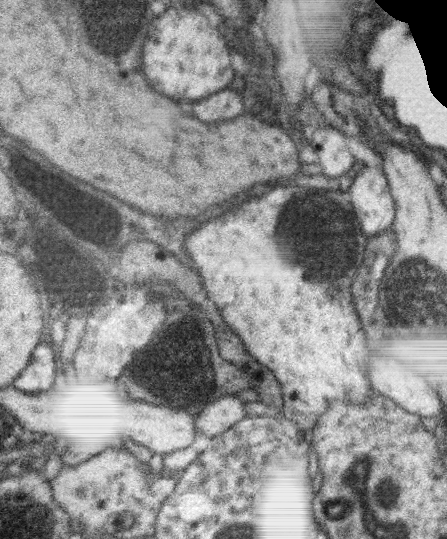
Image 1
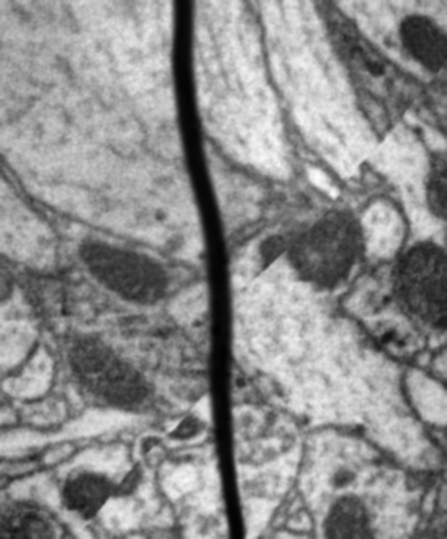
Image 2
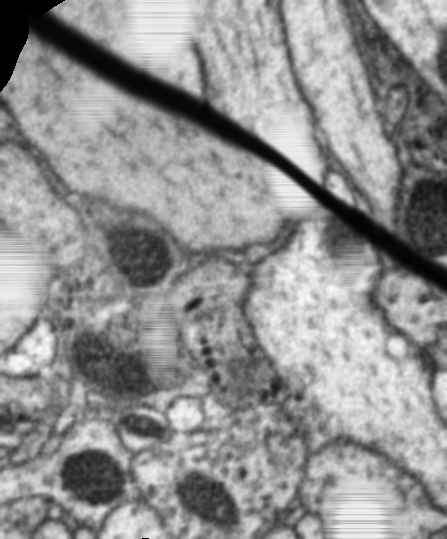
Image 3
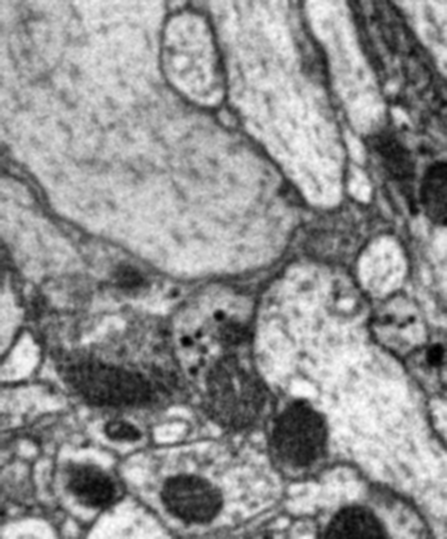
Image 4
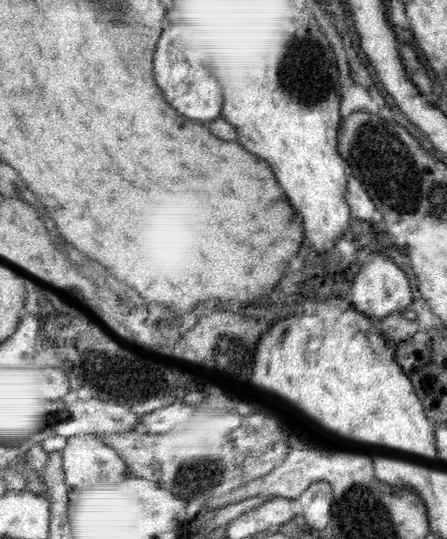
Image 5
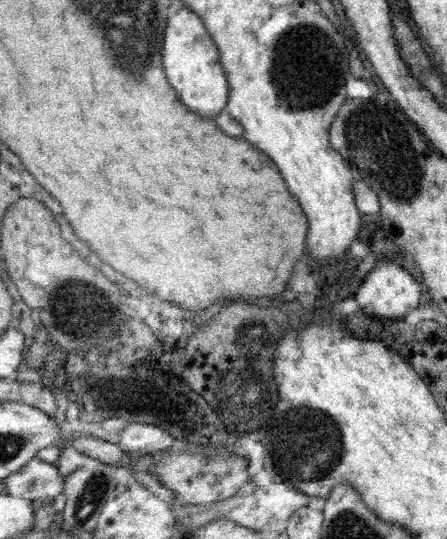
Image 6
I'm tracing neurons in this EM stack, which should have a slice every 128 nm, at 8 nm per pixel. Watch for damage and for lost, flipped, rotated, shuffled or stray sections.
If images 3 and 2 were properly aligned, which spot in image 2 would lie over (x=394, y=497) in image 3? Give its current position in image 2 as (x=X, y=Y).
(x=381, y=496)

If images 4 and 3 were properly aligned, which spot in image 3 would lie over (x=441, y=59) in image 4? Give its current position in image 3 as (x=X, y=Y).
(x=431, y=72)

